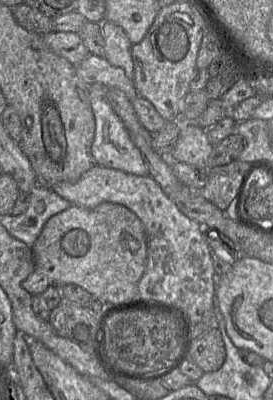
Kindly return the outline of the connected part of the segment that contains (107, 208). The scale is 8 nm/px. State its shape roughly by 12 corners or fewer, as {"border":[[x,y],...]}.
{"border":[[121,204],[52,216],[32,245],[55,285],[138,296],[147,237]]}

